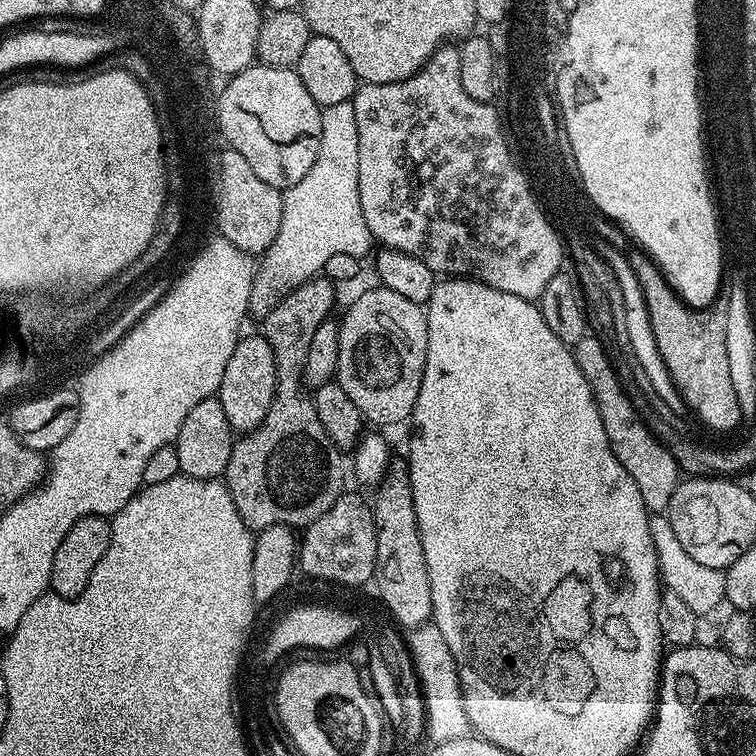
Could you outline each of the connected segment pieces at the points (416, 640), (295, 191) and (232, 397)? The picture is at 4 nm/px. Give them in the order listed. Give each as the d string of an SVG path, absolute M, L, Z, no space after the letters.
M433 624L413 629L407 646L414 664L414 671L420 682L424 706L426 708L427 741L431 745L460 741L472 734L472 724L466 718L465 702L460 690L460 679L457 676L456 663L450 648L446 645L442 632Z
M351 100L338 102L322 111L322 142L318 146L318 158L310 166L310 174L283 193L282 226L278 226L278 238L259 257L256 277L252 279L248 311L254 317L263 318L274 310L274 306L292 289L319 277L324 264L334 254L350 254L366 257L374 248L366 218L362 218L362 206L358 202L358 122L354 122L354 106Z
M263 334L245 335L234 346L234 354L230 354L230 362L226 366L226 374L222 374L218 393L222 411L226 414L226 422L233 433L247 434L254 431L266 418L275 393L276 363L270 342Z

